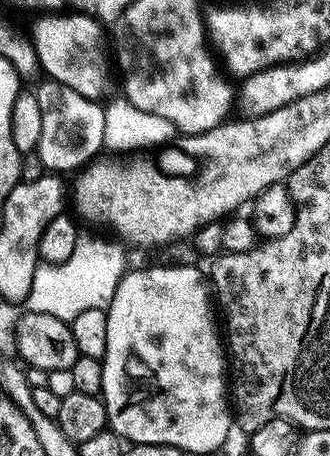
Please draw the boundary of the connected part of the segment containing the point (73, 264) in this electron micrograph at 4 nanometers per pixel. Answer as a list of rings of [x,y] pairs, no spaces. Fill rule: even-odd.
[[[82,236],[70,256],[57,266],[37,265],[26,306],[33,314],[58,316],[58,320],[71,323],[87,310],[104,310],[112,302],[116,286],[126,273],[124,254],[114,246]]]

